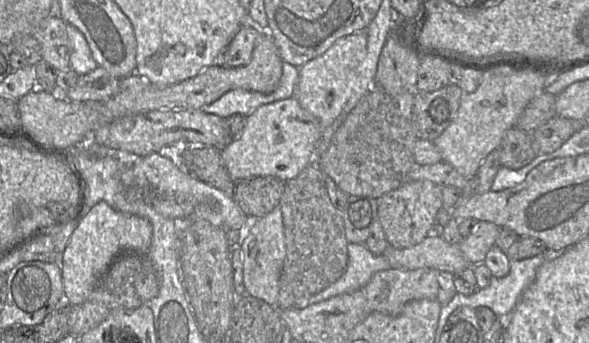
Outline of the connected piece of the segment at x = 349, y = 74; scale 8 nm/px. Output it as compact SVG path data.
M366 28L356 30L336 40L325 53L300 67L294 96L300 106L320 122L323 129L340 115L350 97L356 81L356 68L365 58L366 48Z

